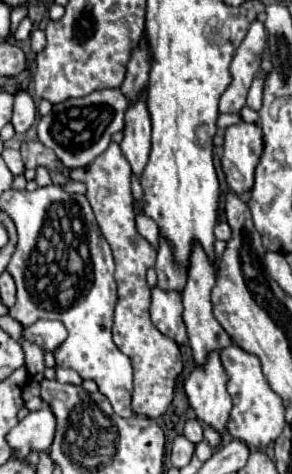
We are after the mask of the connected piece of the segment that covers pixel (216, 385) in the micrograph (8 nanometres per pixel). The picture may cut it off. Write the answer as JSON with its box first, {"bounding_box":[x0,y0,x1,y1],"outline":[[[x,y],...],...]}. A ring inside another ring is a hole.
{"bounding_box":[183,352,231,436],"outline":[[[213,352],[207,364],[195,368],[183,386],[197,420],[211,426],[219,436],[227,432],[227,422],[231,420],[231,398],[225,390],[225,382],[219,352]]]}

